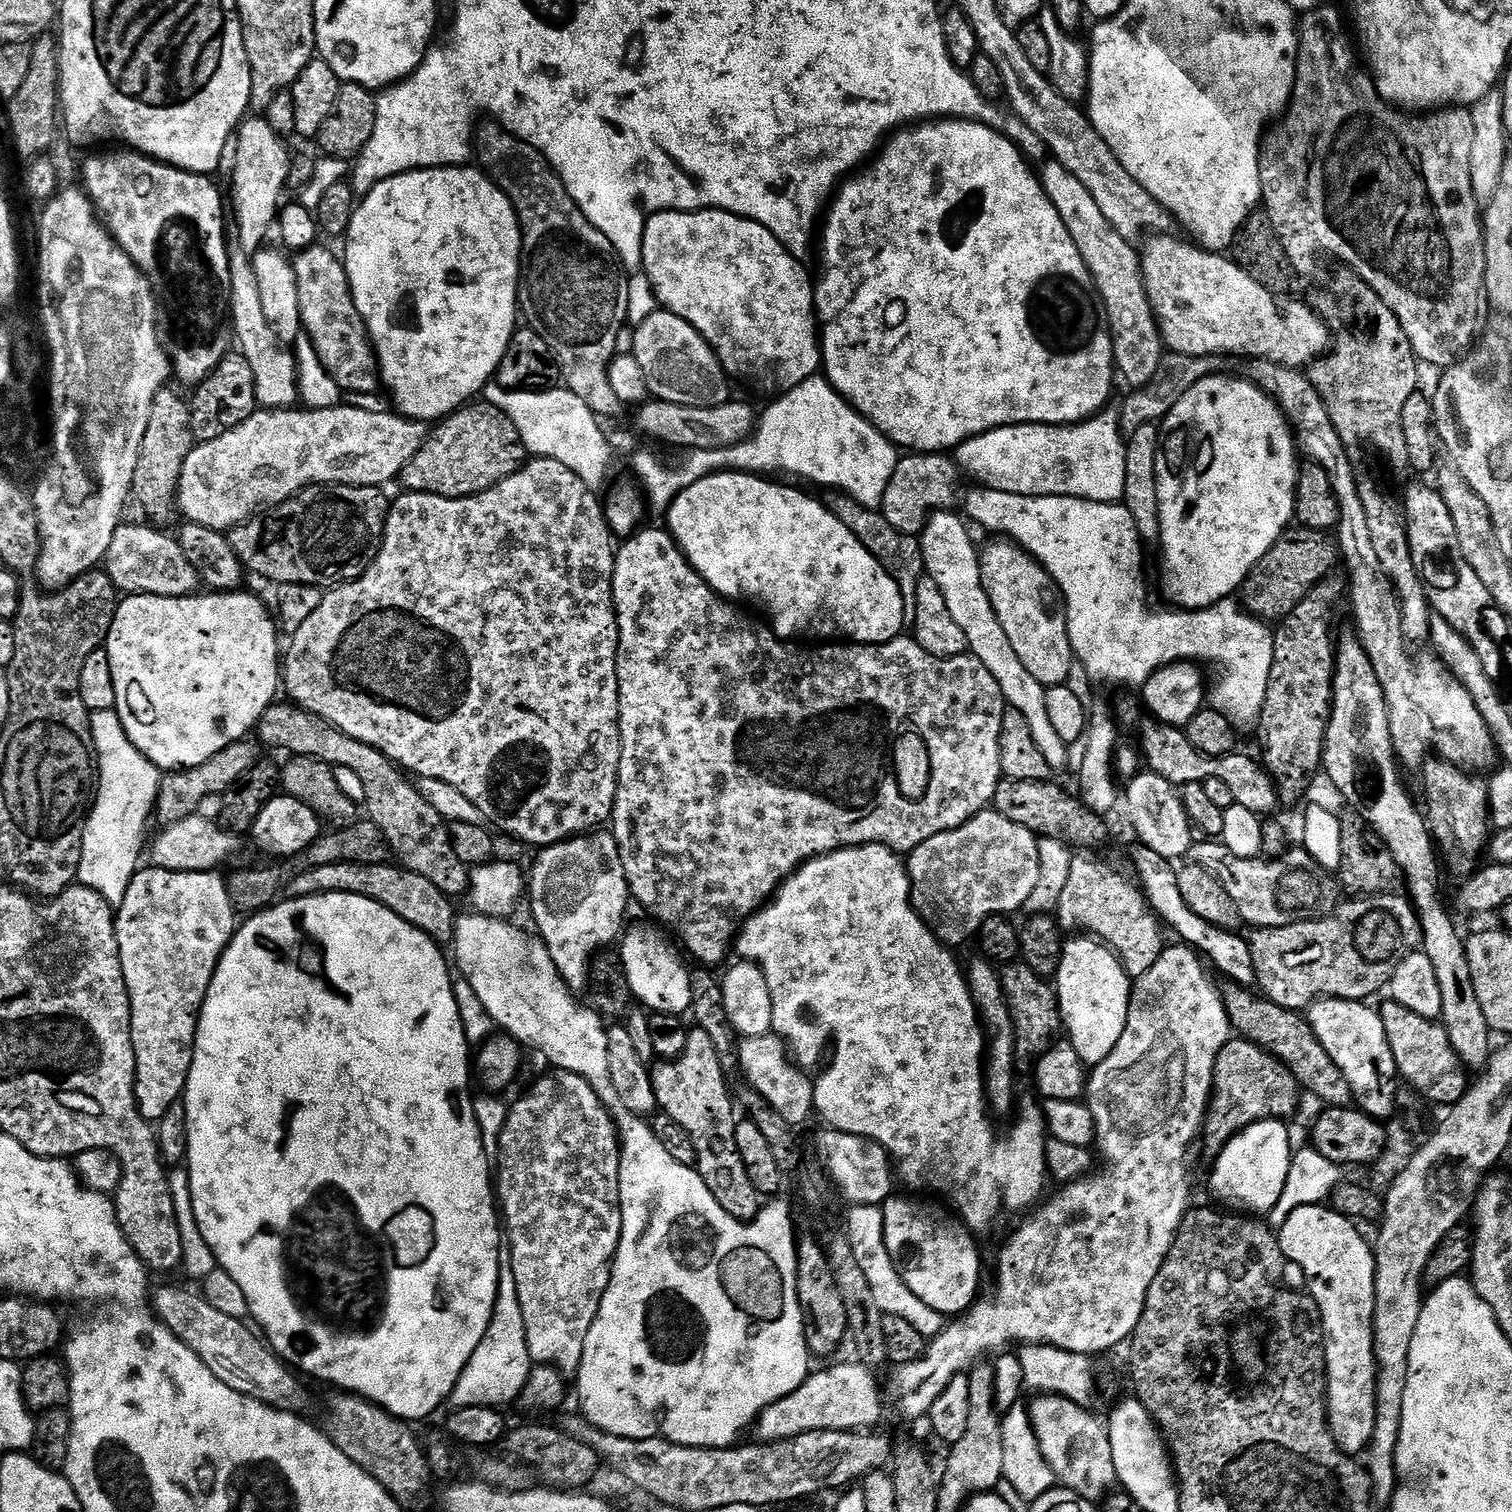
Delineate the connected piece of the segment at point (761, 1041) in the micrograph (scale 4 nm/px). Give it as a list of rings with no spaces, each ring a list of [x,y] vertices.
[[[775,1032],[760,1036],[745,1037],[738,1050],[738,1062],[751,1086],[778,1112],[783,1123],[793,1128],[807,1122],[815,1111],[814,1082],[791,1058],[787,1041]]]

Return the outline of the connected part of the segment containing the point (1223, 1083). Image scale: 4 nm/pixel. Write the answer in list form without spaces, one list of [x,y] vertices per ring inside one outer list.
[[[1233,1038],[1217,1056],[1213,1095],[1206,1115],[1204,1150],[1210,1156],[1219,1155],[1233,1136],[1246,1126],[1263,1120],[1284,1120],[1296,1112],[1300,1104],[1301,1085],[1283,1060],[1265,1051],[1258,1044],[1243,1038]]]

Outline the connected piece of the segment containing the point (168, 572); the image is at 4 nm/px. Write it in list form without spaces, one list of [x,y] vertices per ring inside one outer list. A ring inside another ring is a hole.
[[[121,523],[112,535],[106,570],[115,581],[117,589],[128,594],[149,592],[159,596],[186,596],[195,593],[200,576],[179,539],[167,531],[153,528],[151,523],[136,523],[140,524]]]

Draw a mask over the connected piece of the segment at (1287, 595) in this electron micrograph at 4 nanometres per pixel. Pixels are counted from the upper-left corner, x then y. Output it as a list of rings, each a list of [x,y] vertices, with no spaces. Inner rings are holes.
[[[1301,527],[1299,531],[1285,535],[1275,544],[1246,581],[1246,607],[1253,616],[1265,622],[1283,621],[1316,587],[1333,575],[1336,556],[1338,560],[1337,541],[1332,541],[1328,532],[1320,532],[1317,528]]]

